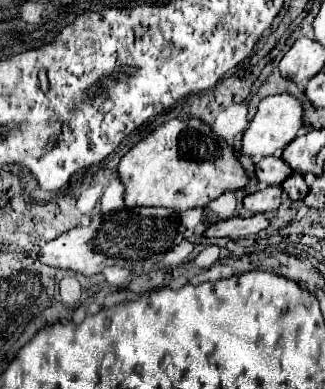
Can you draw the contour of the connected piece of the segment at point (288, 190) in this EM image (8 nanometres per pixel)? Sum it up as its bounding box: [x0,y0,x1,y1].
[280,173,308,201]

